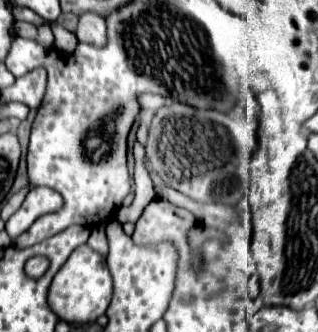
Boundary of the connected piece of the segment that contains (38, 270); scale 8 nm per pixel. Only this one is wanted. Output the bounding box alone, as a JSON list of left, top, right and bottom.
[25,257,49,277]

